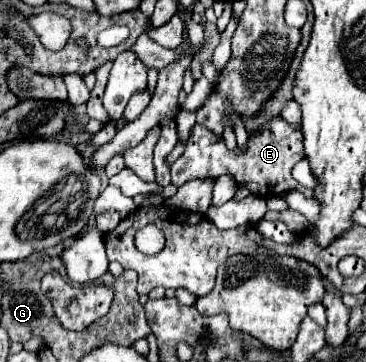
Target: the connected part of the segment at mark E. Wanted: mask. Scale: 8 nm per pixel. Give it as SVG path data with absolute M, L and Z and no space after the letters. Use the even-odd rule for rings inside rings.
M282 117L272 119L270 127L258 133L254 139L248 143L248 151L236 153L228 151L224 145L222 137L216 137L212 131L208 131L204 125L196 123L192 127L192 133L188 137L185 152L170 167L171 183L177 187L182 186L186 181L194 177L220 177L220 175L230 175L234 177L240 185L250 189L256 195L262 197L272 197L272 195L282 195L286 191L298 189L306 197L312 197L312 189L302 187L298 181L292 177L292 167L296 161L304 157L304 143L302 143L302 133L294 127L290 127Z

